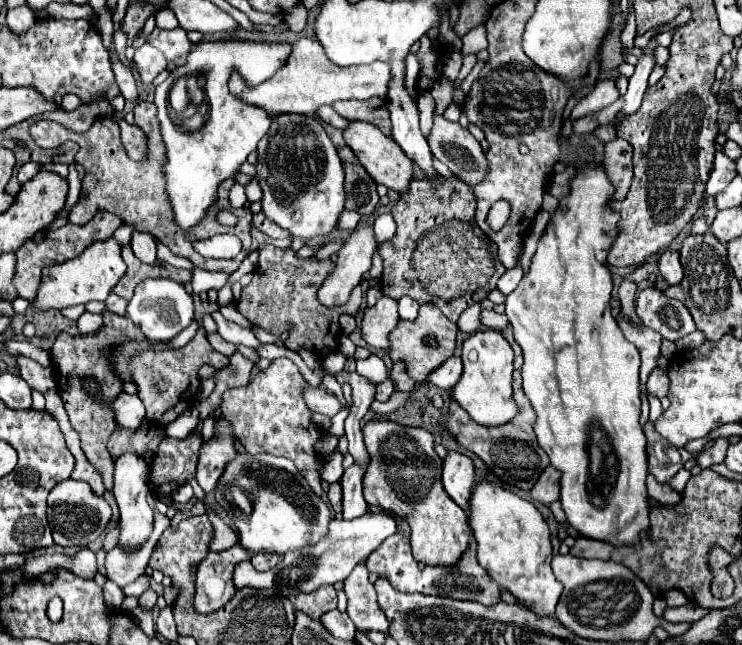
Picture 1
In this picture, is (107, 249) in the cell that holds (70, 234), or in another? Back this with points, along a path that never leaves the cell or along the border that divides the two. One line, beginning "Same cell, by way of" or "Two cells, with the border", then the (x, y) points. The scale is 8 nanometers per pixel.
Two cells, with the border (42, 281), (43, 271), (47, 270), (50, 266), (63, 264), (72, 258), (77, 258), (90, 244), (111, 238), (115, 235), (121, 223)

